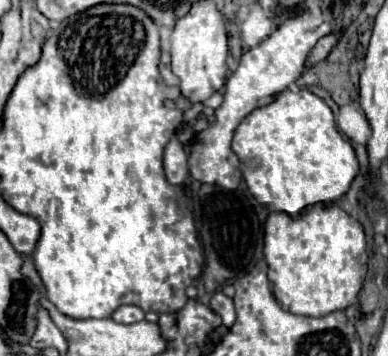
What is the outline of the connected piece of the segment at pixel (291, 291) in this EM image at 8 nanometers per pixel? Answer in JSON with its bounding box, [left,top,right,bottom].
[264,204,366,318]

